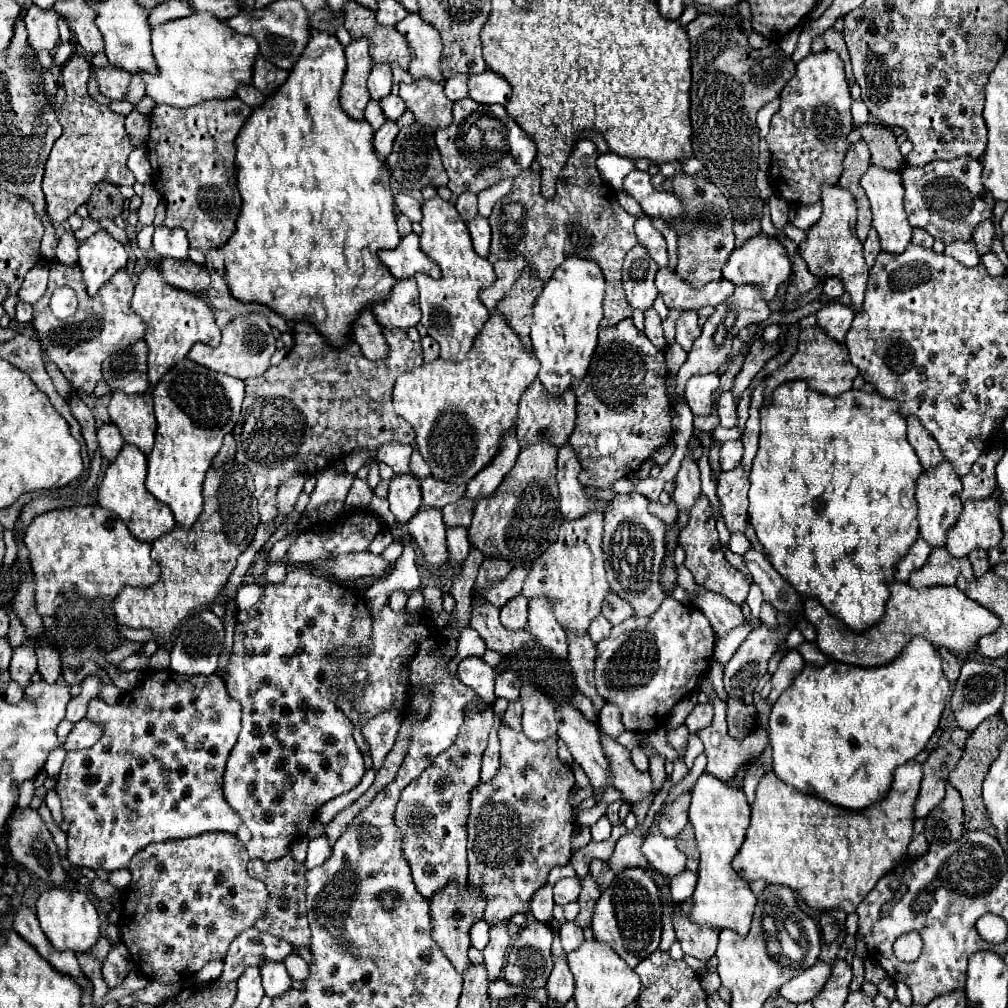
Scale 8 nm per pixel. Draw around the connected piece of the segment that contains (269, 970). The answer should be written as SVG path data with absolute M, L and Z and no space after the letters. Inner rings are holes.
M264 961L260 965L260 977L266 995L272 999L284 995L292 985L292 979L282 961Z

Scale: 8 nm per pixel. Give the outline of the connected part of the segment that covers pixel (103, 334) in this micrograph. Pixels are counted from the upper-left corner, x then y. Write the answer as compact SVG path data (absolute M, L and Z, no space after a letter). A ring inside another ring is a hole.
M56 261L50 267L50 279L48 289L44 297L34 305L34 329L38 331L38 339L42 345L42 351L48 359L52 359L58 369L64 373L64 377L72 383L76 391L92 393L96 383L100 381L100 367L106 357L116 353L118 349L124 349L136 341L140 341L146 333L144 321L130 309L130 299L134 293L134 285L130 283L130 277L126 269L120 269L108 283L102 285L100 293L96 297L90 297L84 289L80 269L78 265L66 267L56 265ZM56 287L72 287L78 295L78 311L68 319L58 319L50 311L48 303Z

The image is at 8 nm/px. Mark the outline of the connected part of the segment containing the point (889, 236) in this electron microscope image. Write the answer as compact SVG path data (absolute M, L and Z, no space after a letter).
M870 165L868 171L862 177L862 187L868 195L870 201L870 209L872 209L872 227L876 229L878 237L880 237L880 245L882 251L886 253L904 253L906 245L910 243L912 237L912 227L908 225L906 213L904 213L904 205L902 205L902 197L904 197L904 187L900 185L900 175L894 171L886 171L880 169L878 165Z

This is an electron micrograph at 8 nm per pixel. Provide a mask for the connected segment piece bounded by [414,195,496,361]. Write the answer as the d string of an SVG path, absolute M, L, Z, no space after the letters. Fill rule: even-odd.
M438 195L428 199L422 205L422 235L420 249L440 267L442 277L432 279L428 275L416 275L420 291L420 309L422 325L428 329L428 335L440 343L440 357L446 361L464 361L472 349L474 337L480 333L484 323L490 317L490 311L478 299L478 293L490 287L496 281L492 265L474 253L470 243L468 227L460 221L456 207Z

